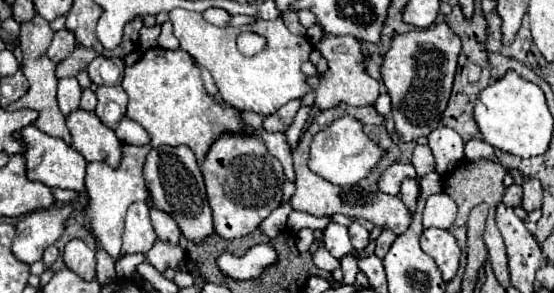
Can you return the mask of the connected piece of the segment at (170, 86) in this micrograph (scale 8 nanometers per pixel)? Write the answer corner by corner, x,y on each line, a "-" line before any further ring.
148,49
140,61
136,61
132,67
126,67
122,87
130,97
126,117
138,121
148,131
152,147
188,145
202,163
210,145
224,131
252,131
240,121
240,115
234,107
220,107
204,91
198,67
192,63
192,57
182,49

